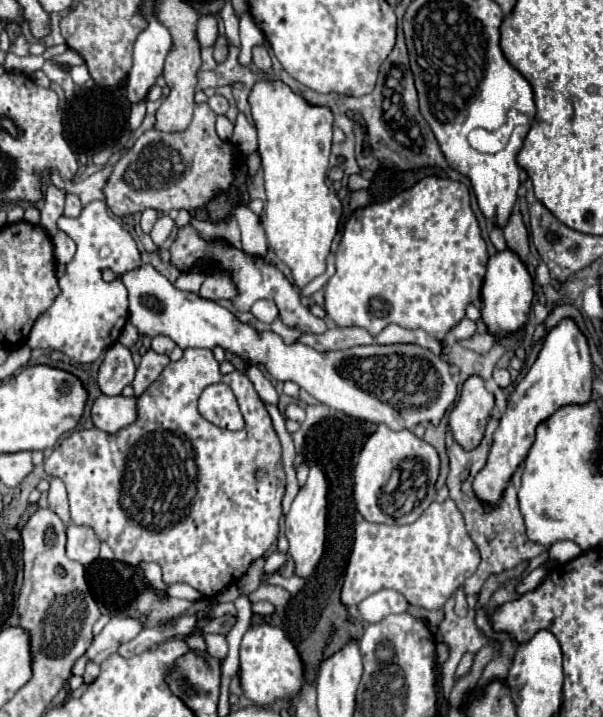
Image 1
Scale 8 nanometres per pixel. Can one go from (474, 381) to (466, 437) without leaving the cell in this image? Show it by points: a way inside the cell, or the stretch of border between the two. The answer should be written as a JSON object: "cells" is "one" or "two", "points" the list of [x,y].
{"cells":"one","points":[[462,420]]}

